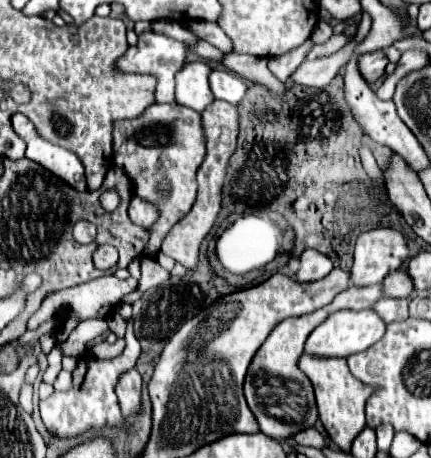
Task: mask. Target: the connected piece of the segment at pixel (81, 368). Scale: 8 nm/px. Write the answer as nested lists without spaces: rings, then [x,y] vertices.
[[[131,319],[127,321],[125,341],[127,341],[127,347],[121,357],[111,359],[111,361],[87,357],[87,361],[79,361],[77,369],[73,371],[73,389],[65,393],[55,391],[49,399],[41,401],[41,419],[49,433],[57,437],[77,437],[93,427],[121,427],[123,425],[123,417],[121,417],[117,395],[115,395],[115,385],[121,373],[127,373],[129,369],[133,369],[141,355],[141,345],[133,333]]]

